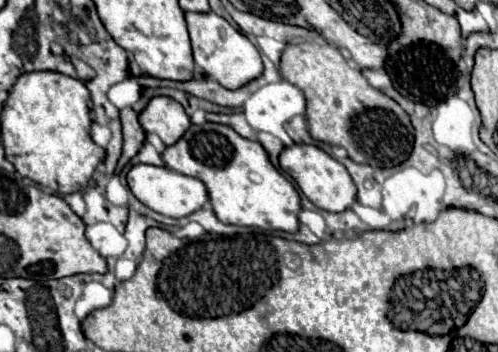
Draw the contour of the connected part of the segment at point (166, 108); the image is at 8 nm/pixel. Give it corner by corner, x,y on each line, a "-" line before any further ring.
156,96
140,114
140,124
146,132
156,134
166,146
172,146
184,136
192,122
182,104
178,104
174,98

